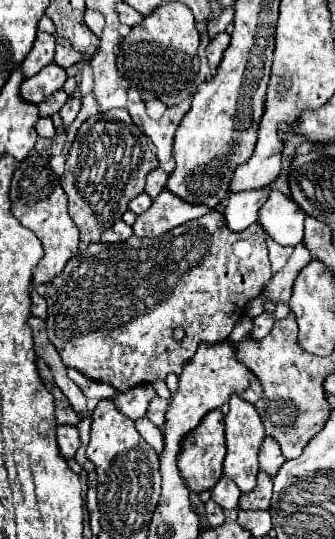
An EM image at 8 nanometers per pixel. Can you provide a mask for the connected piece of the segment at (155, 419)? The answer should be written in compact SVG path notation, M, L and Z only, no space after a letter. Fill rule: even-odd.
M159 396L154 397L149 404L147 417L159 428L162 428L164 425L168 404L167 400Z

